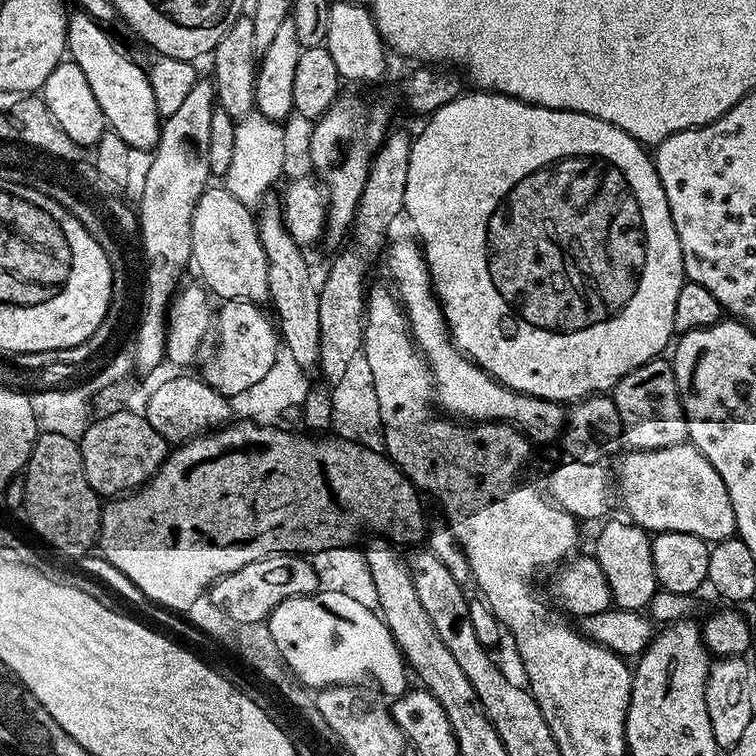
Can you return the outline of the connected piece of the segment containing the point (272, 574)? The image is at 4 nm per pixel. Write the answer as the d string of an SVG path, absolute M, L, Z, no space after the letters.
M277 554L255 560L220 577L210 589L215 606L238 623L263 625L269 614L286 598L313 595L321 587L311 559L300 554Z

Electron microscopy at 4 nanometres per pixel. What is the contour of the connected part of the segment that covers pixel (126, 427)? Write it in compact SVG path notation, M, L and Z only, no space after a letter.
M117 410L93 419L78 443L86 482L90 482L92 489L101 498L116 498L147 484L160 469L170 451L168 441L162 438L162 434L158 434L158 430L154 430L154 426L150 426L150 422L139 411L123 412L123 410Z

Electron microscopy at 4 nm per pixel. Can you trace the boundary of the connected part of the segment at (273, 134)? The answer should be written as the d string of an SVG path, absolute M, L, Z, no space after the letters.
M258 111L241 117L235 126L233 158L222 177L223 187L246 207L255 209L266 197L268 188L283 175L283 127Z

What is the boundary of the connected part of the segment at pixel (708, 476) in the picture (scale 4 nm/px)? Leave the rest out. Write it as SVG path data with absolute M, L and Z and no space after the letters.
M690 442L659 448L658 450L625 451L625 456L614 468L614 488L618 500L624 503L627 519L637 524L649 534L658 532L685 532L701 536L709 542L728 540L736 536L734 506L730 506L730 494L726 494L726 482L718 475L718 470Z

